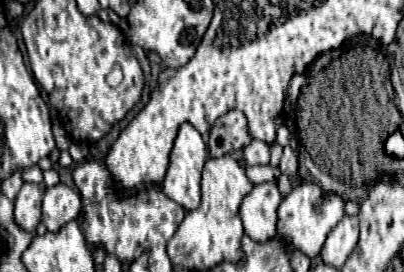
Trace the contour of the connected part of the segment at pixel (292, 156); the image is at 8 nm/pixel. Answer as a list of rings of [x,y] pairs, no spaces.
[[[285,146],[283,148],[283,156],[281,156],[279,170],[283,174],[287,174],[289,178],[293,178],[297,174],[297,154],[295,154],[295,150],[291,146]]]

